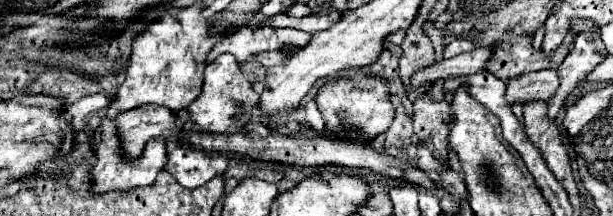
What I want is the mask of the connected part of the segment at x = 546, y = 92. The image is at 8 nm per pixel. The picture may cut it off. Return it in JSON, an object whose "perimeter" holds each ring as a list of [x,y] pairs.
{"perimeter":[[[534,71],[524,73],[516,79],[508,79],[506,89],[506,101],[512,105],[516,101],[532,101],[532,99],[544,99],[548,101],[554,97],[556,89],[560,87],[558,71]]]}

